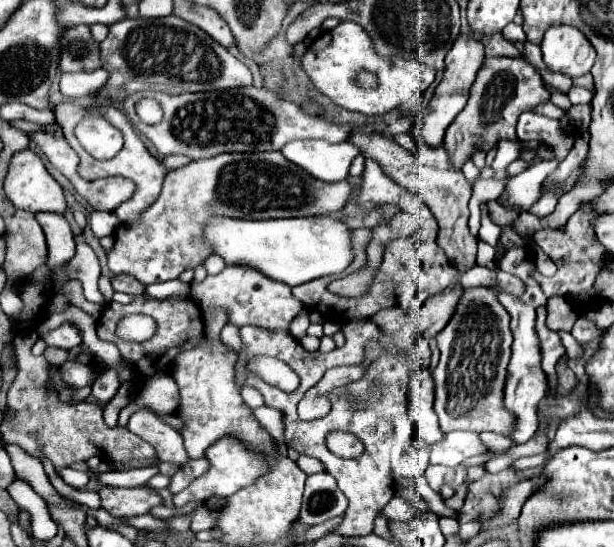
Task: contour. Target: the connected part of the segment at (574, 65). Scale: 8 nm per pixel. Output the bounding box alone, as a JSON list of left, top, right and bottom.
[541,25,595,77]

